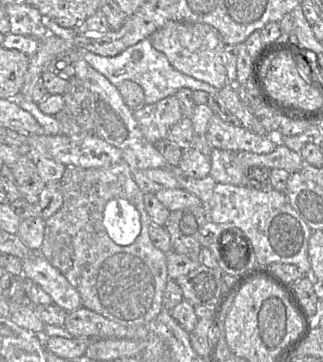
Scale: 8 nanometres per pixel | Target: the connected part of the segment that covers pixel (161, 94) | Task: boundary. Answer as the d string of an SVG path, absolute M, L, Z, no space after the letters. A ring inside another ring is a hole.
M149 38L143 39L137 44L128 47L116 56L102 56L85 49L78 51L80 52L81 58L98 72L106 76L115 86L118 87L125 80L137 83L144 92L146 105L156 103L170 95L175 95L181 88L208 92L214 98L219 91L208 83L197 80L175 69L167 57L152 46Z

